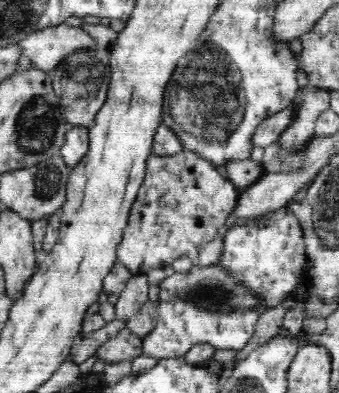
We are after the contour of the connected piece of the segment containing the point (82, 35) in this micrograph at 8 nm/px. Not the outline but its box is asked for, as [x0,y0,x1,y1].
[19,25,100,72]

